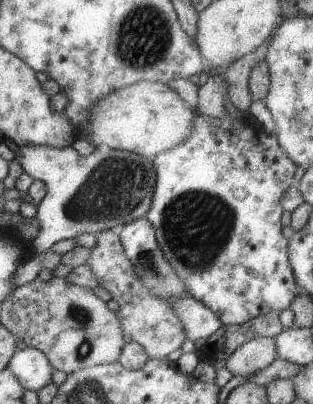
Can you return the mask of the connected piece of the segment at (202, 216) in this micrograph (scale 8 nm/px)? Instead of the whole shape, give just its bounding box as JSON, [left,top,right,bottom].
[143,111,297,325]

